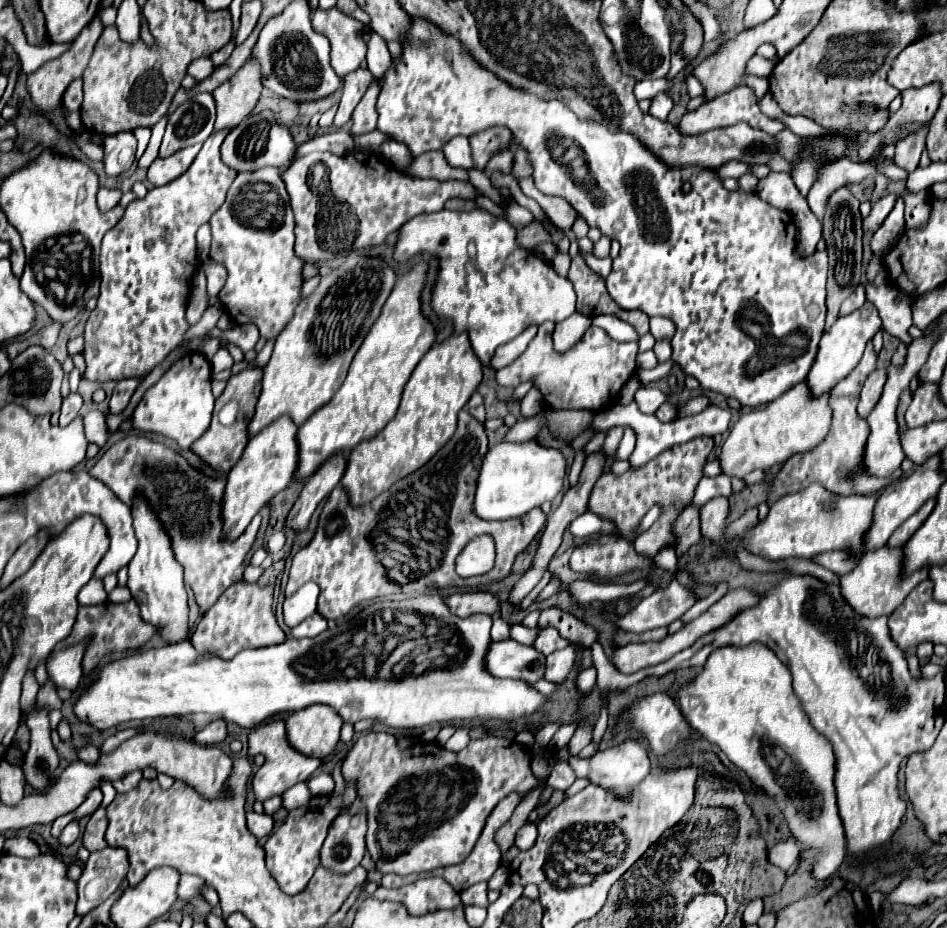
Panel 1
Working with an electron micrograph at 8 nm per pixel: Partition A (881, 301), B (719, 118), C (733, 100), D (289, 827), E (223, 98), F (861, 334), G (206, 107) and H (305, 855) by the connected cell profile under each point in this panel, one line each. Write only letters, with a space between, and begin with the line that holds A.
A
B C
D H
E
F
G

